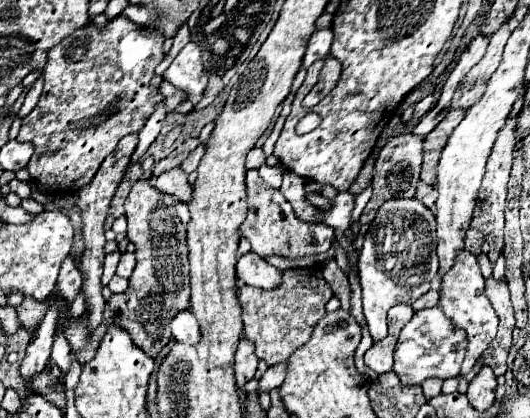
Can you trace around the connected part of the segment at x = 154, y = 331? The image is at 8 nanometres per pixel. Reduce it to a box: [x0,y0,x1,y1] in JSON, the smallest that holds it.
[58,179,190,365]

